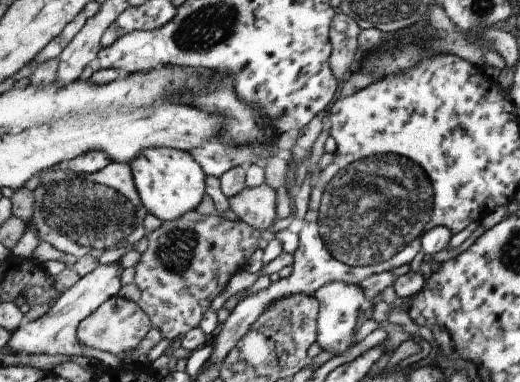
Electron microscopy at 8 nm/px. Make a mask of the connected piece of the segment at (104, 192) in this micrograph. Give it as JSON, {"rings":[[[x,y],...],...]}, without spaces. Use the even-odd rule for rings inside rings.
{"rings":[[[111,161],[109,166],[91,174],[77,174],[67,167],[53,167],[39,174],[40,185],[33,190],[36,205],[29,220],[39,238],[61,252],[71,253],[78,258],[93,255],[99,258],[107,250],[119,250],[133,246],[145,236],[145,216],[149,210],[141,200],[136,187],[134,170],[128,162]]]}

